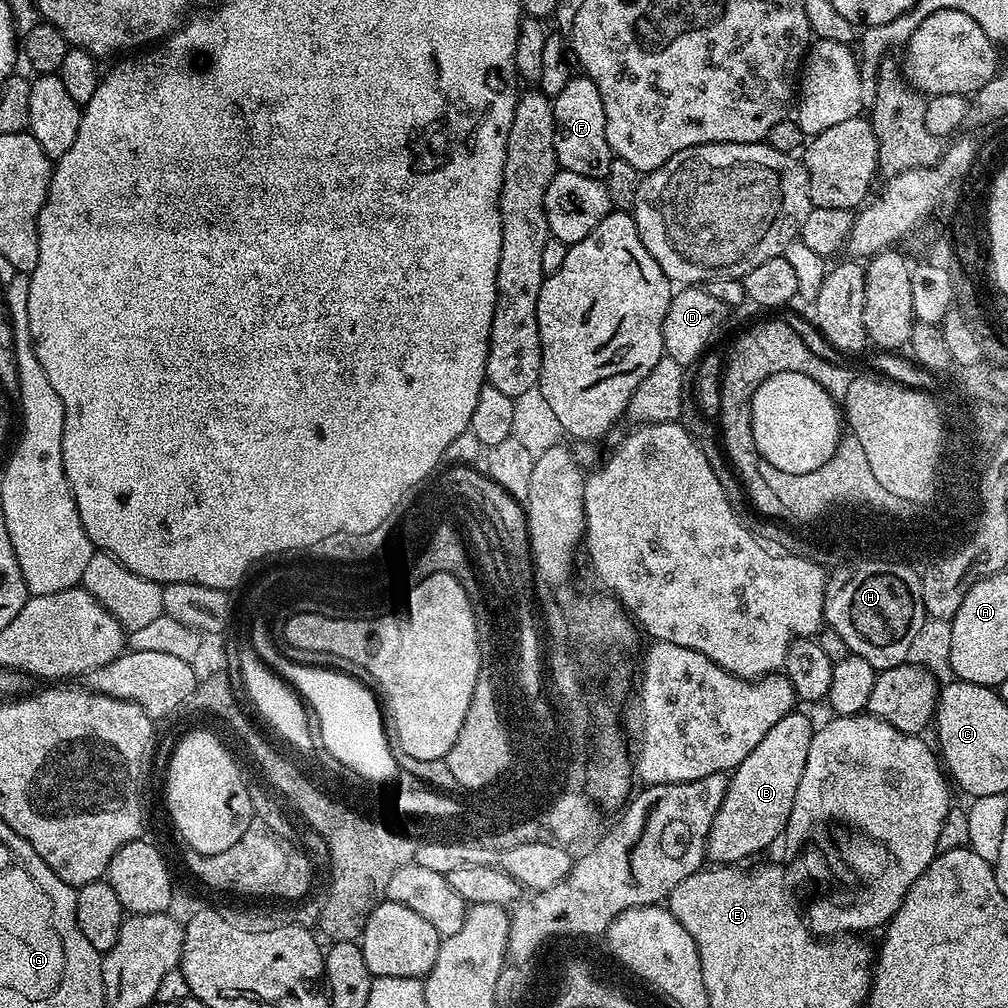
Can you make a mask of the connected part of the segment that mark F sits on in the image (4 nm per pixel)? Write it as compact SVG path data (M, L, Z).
M573 75L570 82L552 100L556 123L556 163L563 171L583 174L585 178L604 180L614 153L606 142L606 110L602 110L602 94L588 76Z

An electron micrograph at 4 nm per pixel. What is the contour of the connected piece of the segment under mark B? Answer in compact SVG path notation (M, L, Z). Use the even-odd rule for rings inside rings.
M794 710L786 714L786 718L781 718L766 733L766 738L762 738L746 758L742 758L740 765L728 776L728 789L722 798L722 806L718 806L718 814L714 814L714 822L710 826L706 853L709 861L720 866L736 866L744 862L740 860L766 851L775 840L777 843L783 837L794 806L794 794L798 794L798 782L802 782L802 770L806 770L806 754L810 754L813 731L814 724L800 710Z

